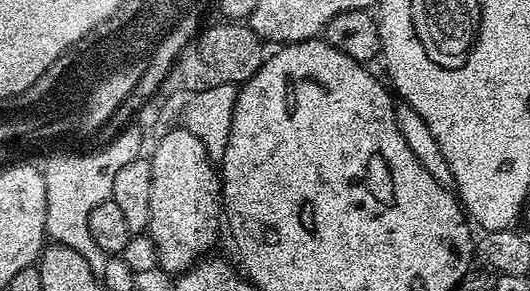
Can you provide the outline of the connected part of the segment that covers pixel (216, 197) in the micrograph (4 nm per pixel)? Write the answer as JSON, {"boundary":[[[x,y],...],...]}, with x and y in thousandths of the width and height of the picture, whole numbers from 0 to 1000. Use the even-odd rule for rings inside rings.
{"boundary":[[[334,436],[319,460],[298,471],[296,491],[300,498],[294,502],[292,526],[283,526],[281,536],[289,598],[289,639],[281,653],[281,735],[285,739],[281,808],[300,876],[298,918],[309,921],[315,935],[343,942],[353,924],[368,918],[396,869],[391,863],[404,845],[406,821],[413,811],[421,694],[417,605],[387,502],[379,502],[379,474],[366,467],[357,443]]]}

